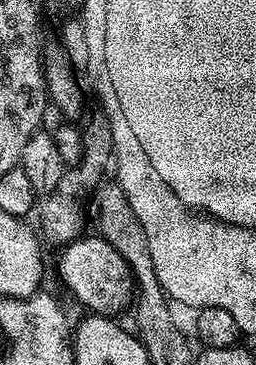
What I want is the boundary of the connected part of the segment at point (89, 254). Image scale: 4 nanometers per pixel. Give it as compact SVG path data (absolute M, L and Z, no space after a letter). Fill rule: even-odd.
M83 235L61 246L58 257L58 277L62 285L94 315L113 318L131 304L134 296L134 278L123 259L103 237Z

